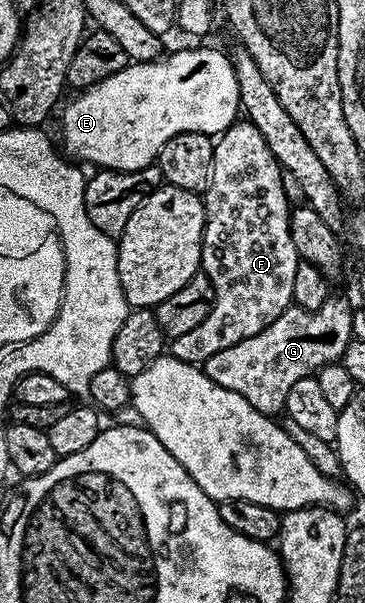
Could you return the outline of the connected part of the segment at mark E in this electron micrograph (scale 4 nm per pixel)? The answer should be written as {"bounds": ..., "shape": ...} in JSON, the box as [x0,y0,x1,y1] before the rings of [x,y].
{"bounds":[61,50,240,170],"shape":[[[178,50],[168,54],[152,62],[130,62],[97,86],[87,86],[75,93],[78,95],[61,107],[62,138],[66,141],[65,153],[71,159],[82,164],[91,162],[94,168],[104,170],[139,170],[155,165],[158,154],[172,136],[184,132],[221,136],[234,125],[240,114],[240,103],[231,59],[218,50]]]}

